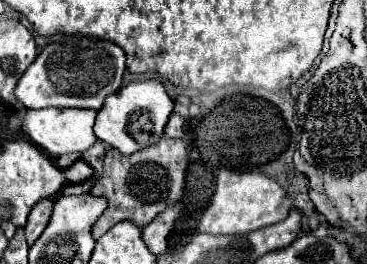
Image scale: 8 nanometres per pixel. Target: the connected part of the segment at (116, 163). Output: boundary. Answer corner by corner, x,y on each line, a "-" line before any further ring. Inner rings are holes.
168,136
160,138
156,146
150,146
148,150
140,150
130,156
122,156
116,148
110,148
104,156
104,174
92,188
92,194
108,198
108,210
92,228
94,238
100,238
122,220
132,220
138,228
144,228
148,222
152,222
152,218
156,218
156,214
160,214
160,210
182,200
186,168
186,146
182,144
182,140
174,140

